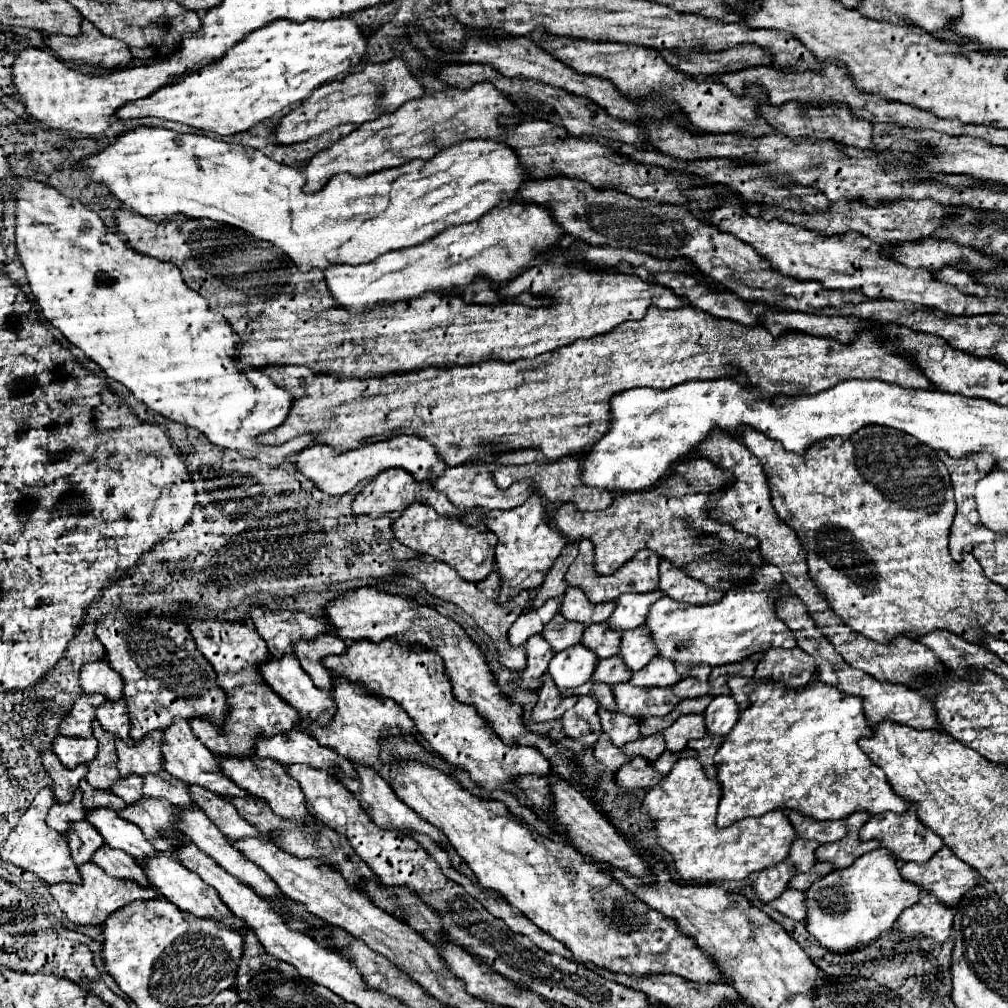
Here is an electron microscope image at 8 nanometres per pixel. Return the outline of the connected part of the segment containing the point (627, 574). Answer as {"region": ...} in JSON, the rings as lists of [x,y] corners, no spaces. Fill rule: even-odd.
{"region":[[[579,539],[579,555],[577,559],[571,563],[565,579],[571,587],[581,587],[585,591],[585,595],[589,597],[591,603],[605,603],[605,601],[615,601],[619,595],[623,593],[649,593],[655,591],[659,587],[659,557],[655,557],[653,551],[637,551],[635,557],[625,563],[621,569],[617,569],[613,575],[599,575],[593,567],[595,567],[595,559],[593,555],[581,555],[581,539]]]}

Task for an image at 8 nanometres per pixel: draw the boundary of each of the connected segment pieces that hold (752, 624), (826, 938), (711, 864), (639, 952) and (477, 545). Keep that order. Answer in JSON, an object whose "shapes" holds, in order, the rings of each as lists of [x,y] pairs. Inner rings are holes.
{"shapes":[[[[729,591],[719,603],[687,607],[675,599],[661,597],[651,607],[645,627],[651,631],[659,655],[675,663],[709,663],[711,667],[737,663],[753,653],[773,647],[793,649],[797,645],[793,631],[777,617],[775,605],[779,597],[781,595],[773,591]]],[[[879,847],[871,853],[865,853],[863,857],[855,859],[853,865],[845,869],[835,869],[823,879],[815,881],[807,891],[807,929],[809,933],[821,943],[821,947],[827,947],[829,951],[849,951],[849,949],[859,949],[875,941],[883,931],[893,929],[895,919],[899,913],[903,913],[907,907],[911,907],[915,901],[919,901],[921,887],[915,883],[909,883],[901,877],[897,857],[889,853],[885,847]]],[[[679,759],[669,775],[665,775],[645,797],[643,805],[647,811],[655,817],[655,831],[659,837],[659,845],[673,855],[675,869],[683,877],[683,881],[741,881],[747,879],[751,873],[763,871],[769,865],[775,865],[783,861],[789,855],[791,843],[795,841],[795,829],[791,827],[791,821],[787,819],[785,811],[771,811],[761,817],[747,817],[745,821],[733,823],[731,827],[719,829],[715,825],[717,805],[721,799],[721,787],[717,779],[709,779],[705,775],[703,765],[697,759]]],[[[397,759],[391,761],[389,775],[395,795],[405,805],[409,805],[419,817],[427,819],[431,825],[439,827],[445,833],[449,845],[475,873],[479,885],[483,889],[501,893],[513,907],[523,911],[525,917],[529,917],[539,929],[543,929],[557,941],[565,943],[567,949],[573,953],[575,961],[583,963],[591,961],[597,967],[609,969],[613,973],[625,973],[637,977],[645,973],[673,973],[695,983],[711,983],[715,979],[731,983],[725,979],[723,973],[717,971],[711,955],[699,951],[697,943],[689,935],[683,935],[683,931],[679,931],[675,919],[659,915],[659,911],[647,907],[641,899],[635,899],[635,895],[631,895],[631,891],[619,885],[611,873],[605,873],[595,863],[587,861],[567,841],[563,839],[553,841],[549,837],[533,833],[533,829],[527,823],[513,817],[507,805],[473,795],[471,791],[463,789],[461,783],[447,771],[439,771],[413,759]],[[611,887],[619,887],[619,905],[615,901],[617,893],[613,893],[611,903],[611,893],[607,893]]],[[[413,503],[393,523],[393,533],[399,543],[455,567],[467,581],[483,581],[495,571],[495,545],[497,537],[485,525],[465,525],[461,517],[443,517],[429,505]]]]}

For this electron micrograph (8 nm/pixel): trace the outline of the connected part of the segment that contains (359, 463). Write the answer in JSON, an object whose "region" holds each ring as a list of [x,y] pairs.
{"region":[[[397,435],[387,441],[369,443],[359,449],[353,449],[353,451],[335,451],[325,443],[317,443],[309,449],[301,451],[295,457],[295,465],[303,475],[307,475],[311,481],[315,481],[321,491],[325,491],[329,495],[345,495],[345,493],[353,491],[353,487],[357,483],[361,483],[363,479],[373,479],[381,471],[391,469],[391,467],[401,467],[401,469],[409,471],[417,481],[435,481],[447,469],[447,463],[443,463],[443,457],[439,457],[435,447],[429,441],[419,439],[415,435]]]}

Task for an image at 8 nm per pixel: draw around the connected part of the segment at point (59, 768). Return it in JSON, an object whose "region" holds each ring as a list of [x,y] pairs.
{"region":[[[41,751],[41,763],[45,767],[45,771],[49,773],[49,777],[53,779],[53,793],[55,799],[59,803],[67,803],[75,789],[79,787],[79,781],[85,777],[87,773],[87,765],[79,765],[75,769],[67,769],[59,763],[57,755],[53,751]]]}

